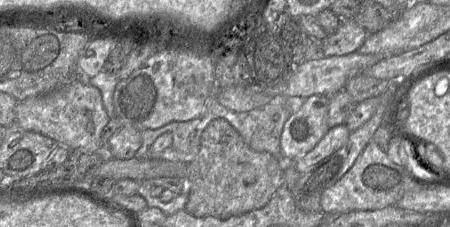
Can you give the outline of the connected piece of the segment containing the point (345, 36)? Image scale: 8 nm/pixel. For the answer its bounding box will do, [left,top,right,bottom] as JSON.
[322,19,368,57]

